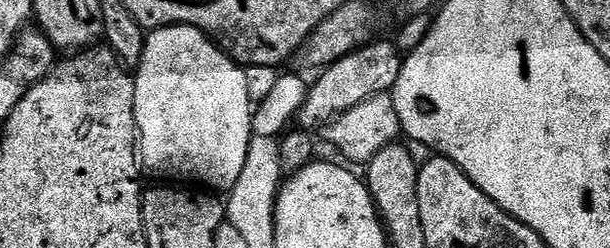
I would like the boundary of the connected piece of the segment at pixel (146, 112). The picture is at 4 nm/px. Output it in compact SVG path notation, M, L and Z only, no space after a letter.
M173 25L170 26L166 31L151 31L147 33L147 46L145 47L145 51L143 52L143 64L139 66L137 72L134 74L135 78L135 127L137 130L137 157L141 162L142 168L144 170L147 169L151 173L156 173L157 176L163 177L159 179L170 179L175 183L194 183L199 187L206 187L211 191L220 191L219 189L223 189L223 191L229 191L232 187L237 183L237 179L241 179L241 167L245 167L245 155L249 151L249 143L251 142L253 136L253 130L251 130L251 109L253 113L253 101L251 105L251 85L247 82L247 77L243 73L244 70L240 68L238 64L232 58L228 57L226 53L223 52L222 49L219 48L218 45L215 44L214 41L211 40L210 37L207 36L206 33L201 29L196 29L194 25Z

